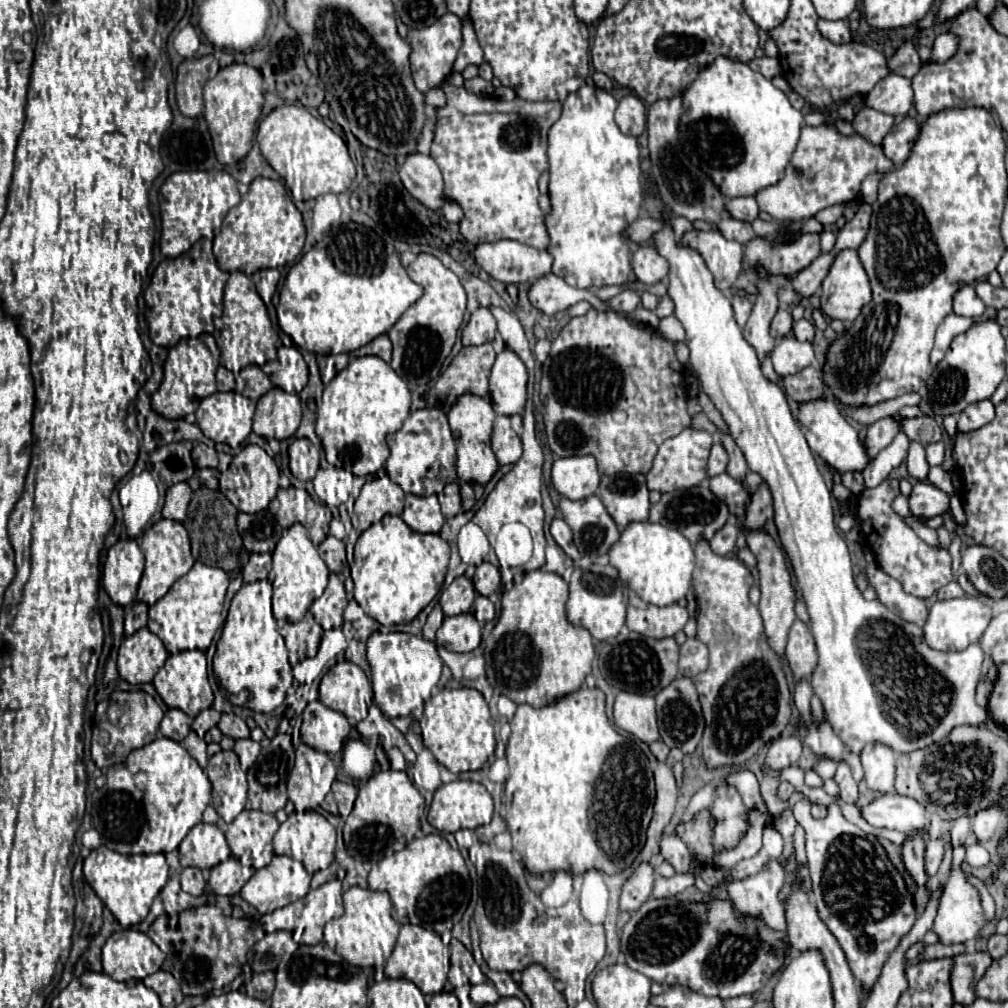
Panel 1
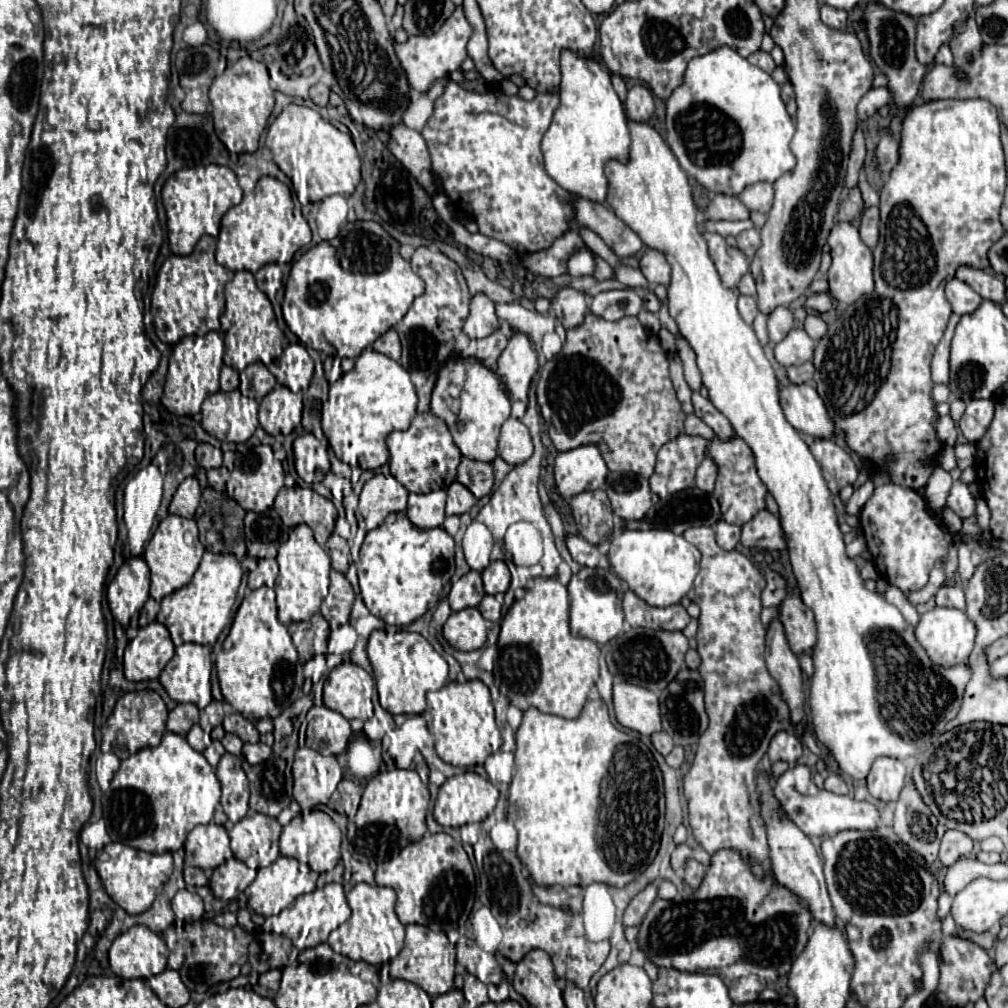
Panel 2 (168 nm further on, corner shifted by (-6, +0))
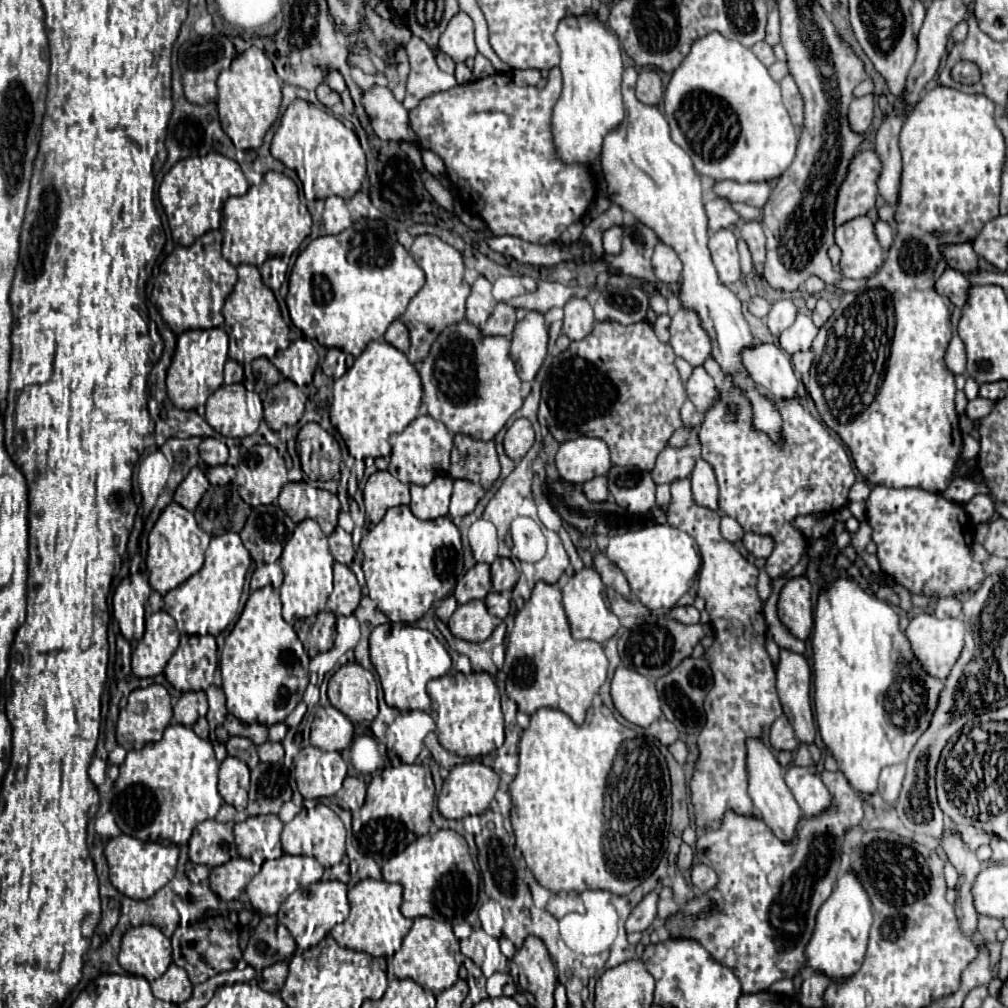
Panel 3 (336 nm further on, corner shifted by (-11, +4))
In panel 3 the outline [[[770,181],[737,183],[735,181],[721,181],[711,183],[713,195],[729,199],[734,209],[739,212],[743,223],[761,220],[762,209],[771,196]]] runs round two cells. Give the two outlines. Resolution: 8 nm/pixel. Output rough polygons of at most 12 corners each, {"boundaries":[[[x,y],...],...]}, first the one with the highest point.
{"boundaries":[[[770,181],[711,183],[713,195],[762,210]],[[744,203],[734,204],[743,223],[761,220],[762,210]]]}

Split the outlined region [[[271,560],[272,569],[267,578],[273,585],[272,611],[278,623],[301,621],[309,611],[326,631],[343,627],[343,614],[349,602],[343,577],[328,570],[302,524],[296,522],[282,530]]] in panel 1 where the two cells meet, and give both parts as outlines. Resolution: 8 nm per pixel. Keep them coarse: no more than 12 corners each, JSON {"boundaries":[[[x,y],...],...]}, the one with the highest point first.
{"boundaries":[[[283,529],[267,574],[278,623],[301,621],[331,571],[307,529]],[[342,575],[309,608],[326,631],[343,627],[349,602]]]}

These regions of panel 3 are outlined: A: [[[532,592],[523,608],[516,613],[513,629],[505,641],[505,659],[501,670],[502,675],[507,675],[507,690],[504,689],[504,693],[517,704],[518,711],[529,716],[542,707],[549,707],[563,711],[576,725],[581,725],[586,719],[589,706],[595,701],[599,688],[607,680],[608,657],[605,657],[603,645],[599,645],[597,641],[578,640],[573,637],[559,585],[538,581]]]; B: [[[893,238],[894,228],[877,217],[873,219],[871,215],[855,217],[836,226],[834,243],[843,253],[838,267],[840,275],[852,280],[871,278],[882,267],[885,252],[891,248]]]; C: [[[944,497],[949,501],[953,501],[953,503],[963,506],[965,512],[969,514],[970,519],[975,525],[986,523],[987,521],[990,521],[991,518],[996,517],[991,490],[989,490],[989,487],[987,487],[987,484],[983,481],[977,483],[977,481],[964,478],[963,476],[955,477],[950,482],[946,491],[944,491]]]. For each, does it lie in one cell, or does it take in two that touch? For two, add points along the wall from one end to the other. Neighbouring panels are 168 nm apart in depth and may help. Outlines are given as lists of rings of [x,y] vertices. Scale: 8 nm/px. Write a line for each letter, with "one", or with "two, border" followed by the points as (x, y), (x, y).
A: one
B: two, border (874, 219), (874, 235), (884, 252)
C: two, border (991, 496), (982, 493), (975, 494), (962, 505)

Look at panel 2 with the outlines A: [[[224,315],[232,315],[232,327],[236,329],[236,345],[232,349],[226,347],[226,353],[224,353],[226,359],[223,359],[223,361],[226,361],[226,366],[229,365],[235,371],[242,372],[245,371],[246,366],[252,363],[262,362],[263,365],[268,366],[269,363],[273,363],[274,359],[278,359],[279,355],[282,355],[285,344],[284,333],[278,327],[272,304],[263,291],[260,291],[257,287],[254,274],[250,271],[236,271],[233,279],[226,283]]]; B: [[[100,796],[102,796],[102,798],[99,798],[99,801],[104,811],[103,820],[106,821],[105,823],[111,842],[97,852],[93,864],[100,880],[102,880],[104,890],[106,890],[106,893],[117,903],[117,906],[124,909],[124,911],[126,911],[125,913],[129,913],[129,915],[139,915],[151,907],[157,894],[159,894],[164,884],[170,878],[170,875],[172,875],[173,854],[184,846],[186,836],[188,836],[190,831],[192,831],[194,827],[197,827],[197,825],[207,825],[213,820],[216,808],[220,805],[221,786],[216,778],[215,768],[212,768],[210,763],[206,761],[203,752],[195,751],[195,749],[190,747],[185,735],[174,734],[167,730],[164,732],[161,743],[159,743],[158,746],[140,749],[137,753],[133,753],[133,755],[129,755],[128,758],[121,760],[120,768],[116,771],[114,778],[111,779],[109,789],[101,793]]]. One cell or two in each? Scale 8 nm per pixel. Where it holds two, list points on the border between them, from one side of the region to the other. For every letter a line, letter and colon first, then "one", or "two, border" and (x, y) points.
A: one
B: two, border (111, 842), (121, 842), (153, 853), (169, 852), (172, 854)

